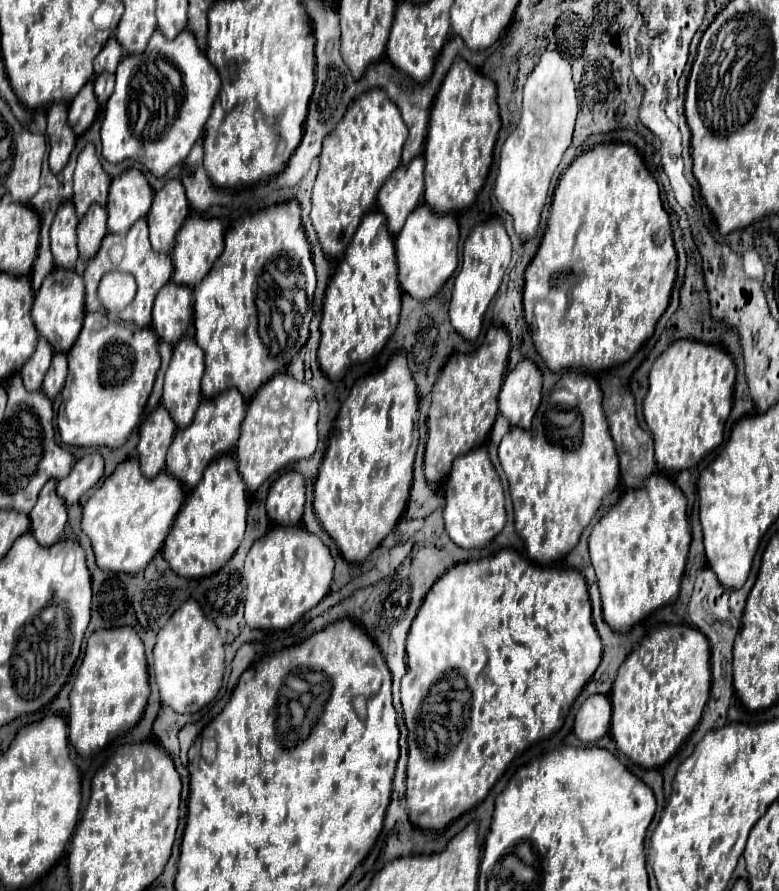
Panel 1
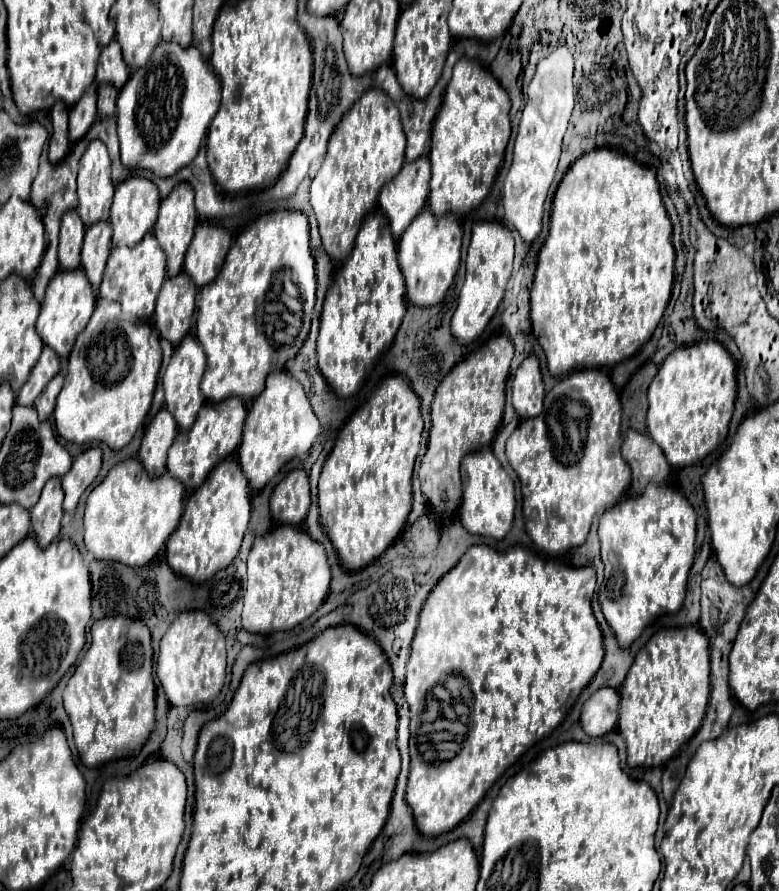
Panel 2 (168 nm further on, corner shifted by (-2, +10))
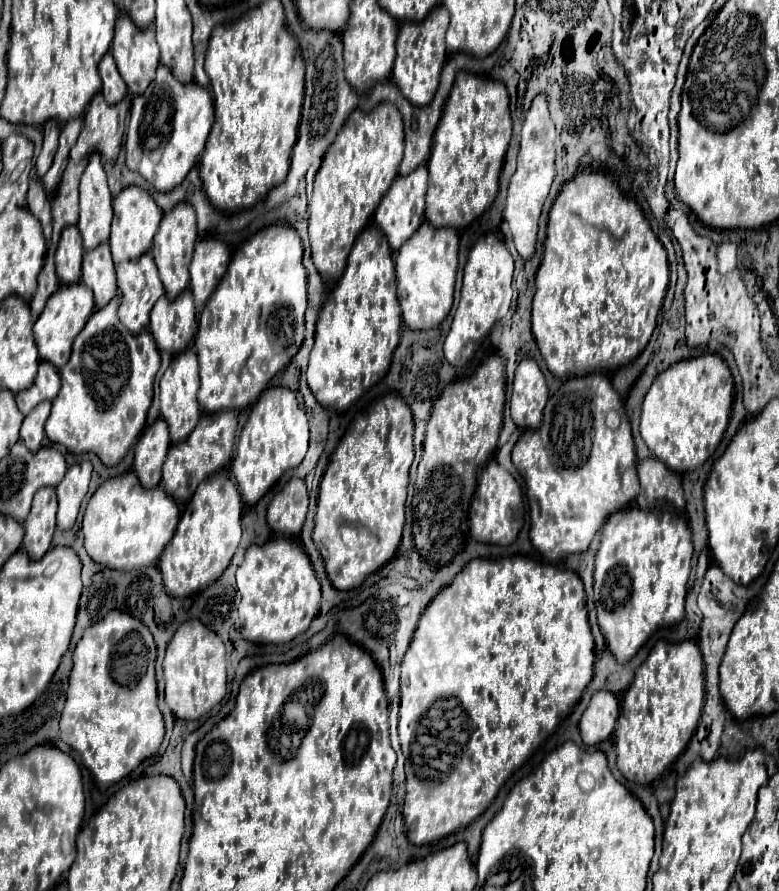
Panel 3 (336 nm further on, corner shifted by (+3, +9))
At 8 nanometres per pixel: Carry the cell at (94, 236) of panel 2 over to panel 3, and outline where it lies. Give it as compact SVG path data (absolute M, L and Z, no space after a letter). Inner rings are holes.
M103 242L99 244L99 248L93 248L91 252L83 254L81 282L91 288L97 308L103 308L117 294L115 268L109 252L109 242Z

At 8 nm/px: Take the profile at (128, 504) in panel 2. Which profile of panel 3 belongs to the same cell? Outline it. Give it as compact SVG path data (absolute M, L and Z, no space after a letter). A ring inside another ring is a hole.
M135 472L105 480L89 498L83 514L83 536L87 554L101 566L113 570L135 570L151 566L173 538L179 522L179 508L161 486L143 490Z

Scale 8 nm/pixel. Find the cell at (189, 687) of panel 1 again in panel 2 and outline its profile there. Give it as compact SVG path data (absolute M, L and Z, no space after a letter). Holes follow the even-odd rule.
M204 611L180 615L160 641L156 675L164 687L170 705L190 707L196 703L212 703L226 681L226 645L220 629Z

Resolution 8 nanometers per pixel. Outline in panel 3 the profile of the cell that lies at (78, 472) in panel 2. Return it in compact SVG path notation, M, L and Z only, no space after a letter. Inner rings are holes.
M83 460L79 464L73 464L67 468L67 474L57 486L57 498L59 498L59 510L57 510L57 526L67 530L75 524L81 502L87 494L89 480L91 480L91 462Z

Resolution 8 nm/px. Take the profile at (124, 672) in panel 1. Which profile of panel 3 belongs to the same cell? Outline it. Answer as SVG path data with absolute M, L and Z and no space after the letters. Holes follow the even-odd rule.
M119 610L109 612L105 618L89 626L75 646L65 708L59 722L61 740L81 754L83 764L93 772L101 790L133 772L145 758L151 758L163 742L165 724L157 706L155 658L157 652L149 628Z

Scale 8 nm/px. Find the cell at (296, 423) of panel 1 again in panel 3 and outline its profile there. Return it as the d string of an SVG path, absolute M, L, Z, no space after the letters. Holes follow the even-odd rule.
M275 386L267 388L251 408L249 420L241 430L237 442L237 454L233 460L233 476L241 490L245 504L255 504L285 470L301 464L309 442L309 422L305 412L299 408L297 398L291 390Z

